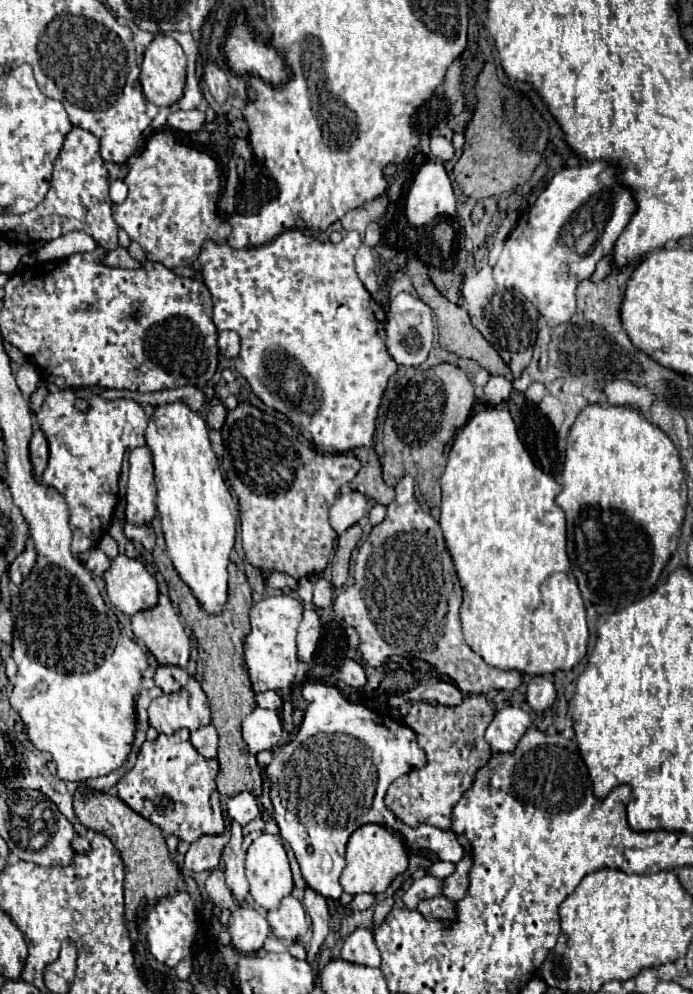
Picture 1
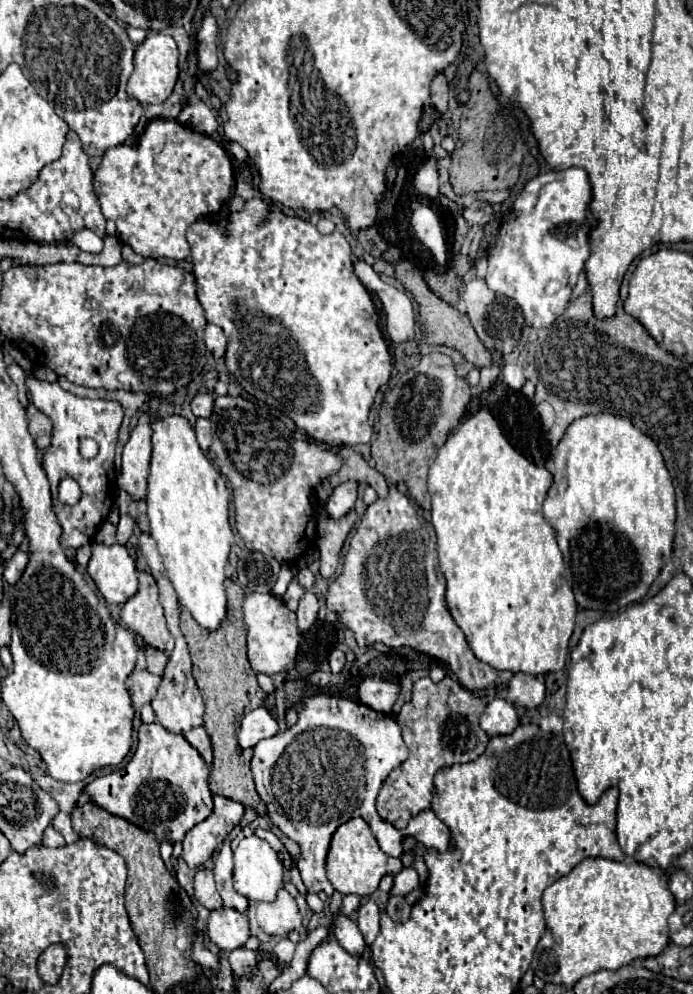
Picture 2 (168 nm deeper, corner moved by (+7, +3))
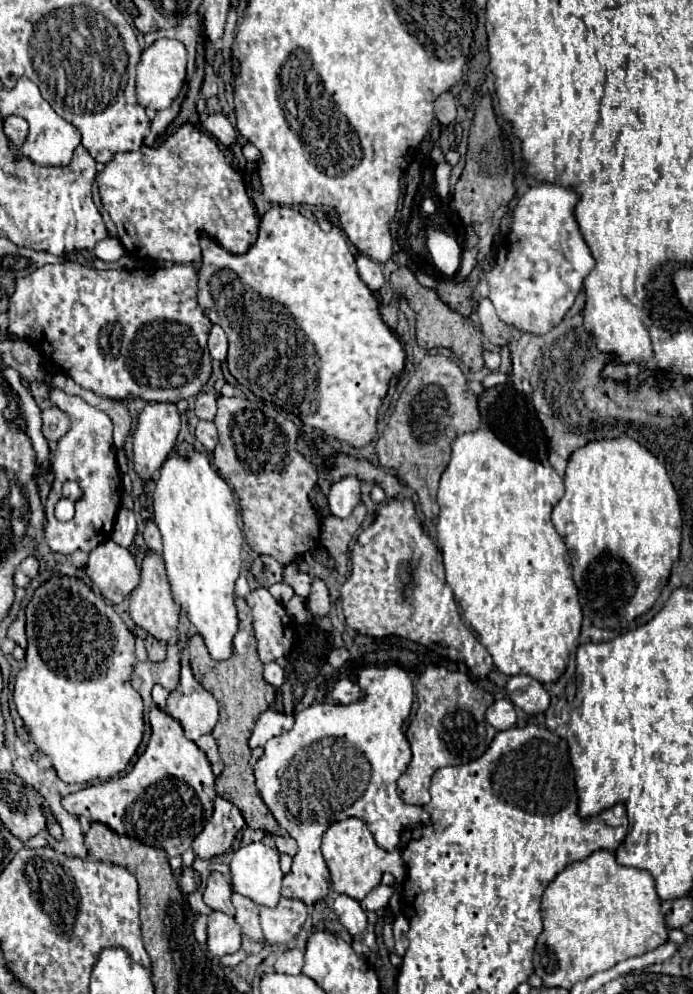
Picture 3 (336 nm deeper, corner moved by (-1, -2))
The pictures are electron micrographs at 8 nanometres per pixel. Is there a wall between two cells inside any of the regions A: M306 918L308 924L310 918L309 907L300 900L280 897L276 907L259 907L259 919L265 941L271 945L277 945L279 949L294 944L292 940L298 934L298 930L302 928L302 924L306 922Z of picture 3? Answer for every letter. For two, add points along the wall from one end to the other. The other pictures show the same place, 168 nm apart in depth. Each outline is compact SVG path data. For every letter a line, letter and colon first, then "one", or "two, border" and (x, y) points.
A: one

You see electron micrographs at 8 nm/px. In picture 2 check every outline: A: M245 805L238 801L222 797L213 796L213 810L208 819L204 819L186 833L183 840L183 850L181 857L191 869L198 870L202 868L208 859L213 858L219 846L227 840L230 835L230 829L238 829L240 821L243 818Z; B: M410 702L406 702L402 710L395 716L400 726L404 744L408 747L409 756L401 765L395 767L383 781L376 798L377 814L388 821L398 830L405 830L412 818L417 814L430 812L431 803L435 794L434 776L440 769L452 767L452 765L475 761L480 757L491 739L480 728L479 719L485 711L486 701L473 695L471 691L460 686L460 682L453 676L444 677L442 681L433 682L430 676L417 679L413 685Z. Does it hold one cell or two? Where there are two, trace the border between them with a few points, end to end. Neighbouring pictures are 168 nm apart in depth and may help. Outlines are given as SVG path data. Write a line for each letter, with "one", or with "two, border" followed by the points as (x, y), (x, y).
A: one
B: one

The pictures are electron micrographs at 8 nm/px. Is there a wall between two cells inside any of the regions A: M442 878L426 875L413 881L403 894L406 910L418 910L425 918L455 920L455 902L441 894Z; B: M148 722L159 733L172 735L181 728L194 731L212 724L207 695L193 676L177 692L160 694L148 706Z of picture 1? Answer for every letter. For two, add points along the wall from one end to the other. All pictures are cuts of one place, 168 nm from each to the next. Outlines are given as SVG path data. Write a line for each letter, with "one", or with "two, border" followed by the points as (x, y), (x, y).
A: two, border (441, 896), (434, 895), (423, 899), (416, 906), (416, 909)
B: one

